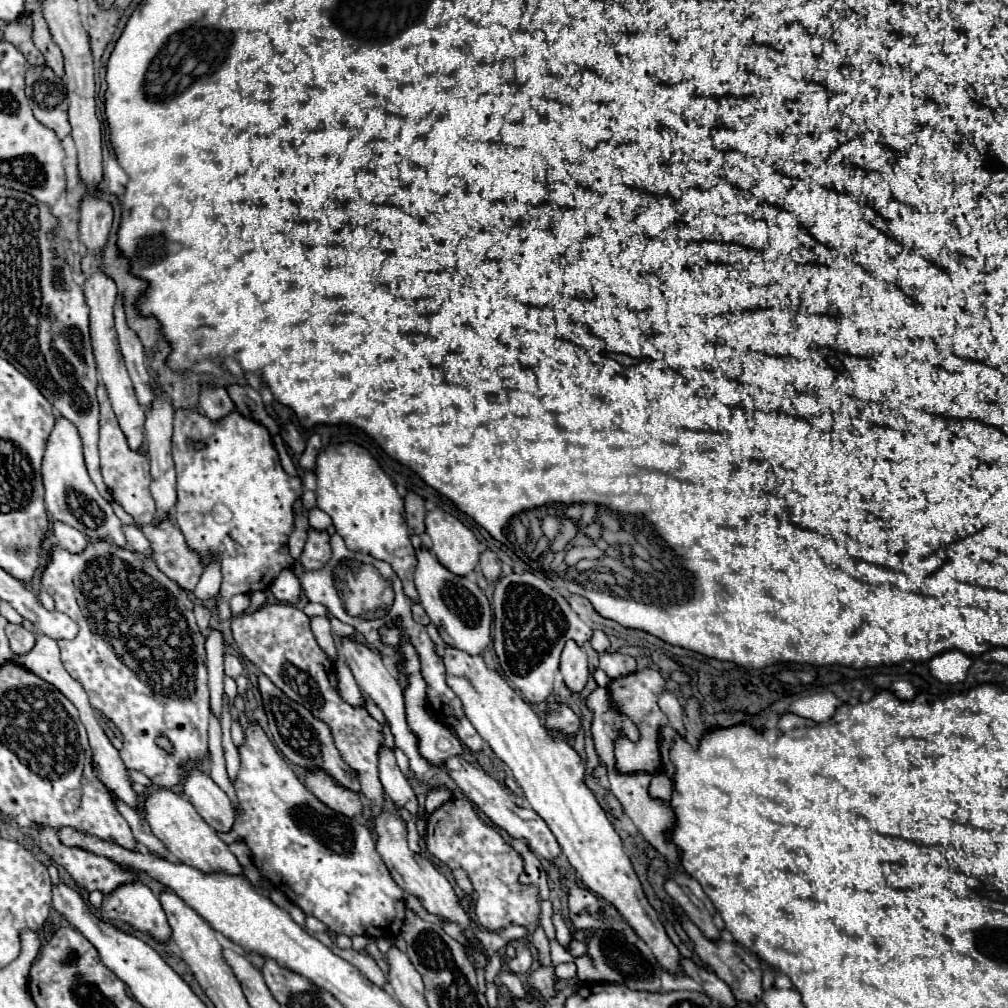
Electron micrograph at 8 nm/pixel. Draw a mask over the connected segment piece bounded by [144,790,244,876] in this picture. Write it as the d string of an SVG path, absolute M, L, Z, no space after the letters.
M172 790L148 792L144 802L144 816L154 836L158 836L170 854L182 860L182 864L194 864L194 868L202 868L202 872L230 872L230 876L244 876L244 868L228 850L228 844L218 838L218 832L212 830L196 812L196 808L180 794Z

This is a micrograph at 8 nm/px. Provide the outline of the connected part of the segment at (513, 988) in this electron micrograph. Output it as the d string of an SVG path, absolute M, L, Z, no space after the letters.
M504 971L500 974L500 981L513 996L525 999L529 1002L532 1001L532 997L527 996L524 992L526 989L516 974L510 971Z

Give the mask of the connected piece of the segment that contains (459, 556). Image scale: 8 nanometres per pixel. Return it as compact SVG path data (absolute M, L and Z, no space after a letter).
M434 508L426 514L426 532L432 538L432 552L454 574L466 576L478 566L480 542L456 516Z

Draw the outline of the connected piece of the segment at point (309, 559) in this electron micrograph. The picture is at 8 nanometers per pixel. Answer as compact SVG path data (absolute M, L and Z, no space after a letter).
M308 528L308 540L304 546L304 552L300 556L300 562L304 570L320 570L328 564L332 556L332 546L330 546L330 534L326 530L316 530Z

